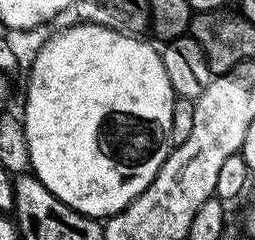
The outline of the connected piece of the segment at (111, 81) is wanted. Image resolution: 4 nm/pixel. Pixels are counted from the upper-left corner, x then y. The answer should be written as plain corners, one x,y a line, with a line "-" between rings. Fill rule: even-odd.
89,22
76,25
51,35
38,48
37,55
33,58
33,67
29,70
29,87
25,90
25,114
23,113
26,144
30,150
32,173
53,195
63,200
63,204
67,204
72,210
78,210
80,214
98,220
108,220
114,214
126,210
155,180
159,168
165,163
165,157
171,149
169,133
173,127
175,95
171,88
171,80
167,80
167,68
163,68
161,51
152,41
144,42
146,40
144,37
115,32
111,28
93,26

